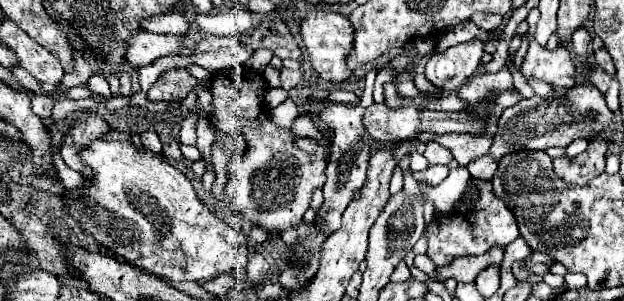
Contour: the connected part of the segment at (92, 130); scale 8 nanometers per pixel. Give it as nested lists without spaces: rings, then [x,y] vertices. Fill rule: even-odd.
[[[80,112],[78,118],[68,126],[68,132],[64,136],[64,142],[60,146],[62,160],[76,172],[80,172],[86,180],[94,176],[92,168],[80,158],[80,152],[90,146],[90,142],[100,140],[104,134],[108,134],[112,128],[102,116],[96,116],[92,112]]]

